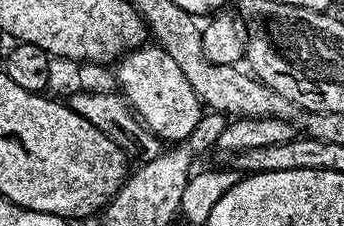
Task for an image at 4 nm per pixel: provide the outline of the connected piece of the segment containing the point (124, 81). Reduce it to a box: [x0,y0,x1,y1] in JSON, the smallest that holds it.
[117,44,205,143]

